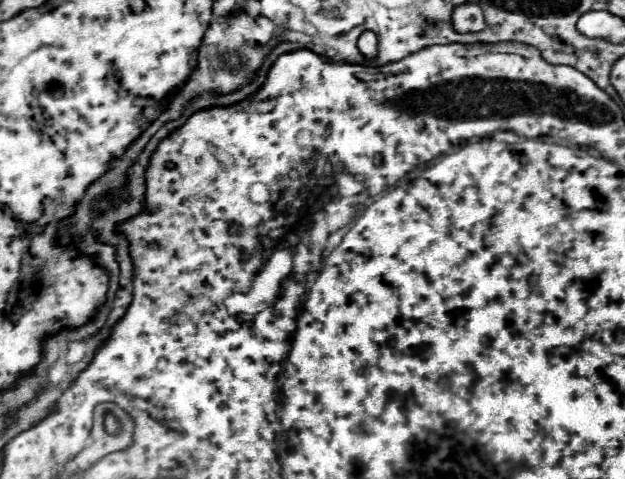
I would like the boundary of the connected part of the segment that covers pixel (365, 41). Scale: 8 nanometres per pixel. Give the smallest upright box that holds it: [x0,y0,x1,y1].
[358,31,376,59]

